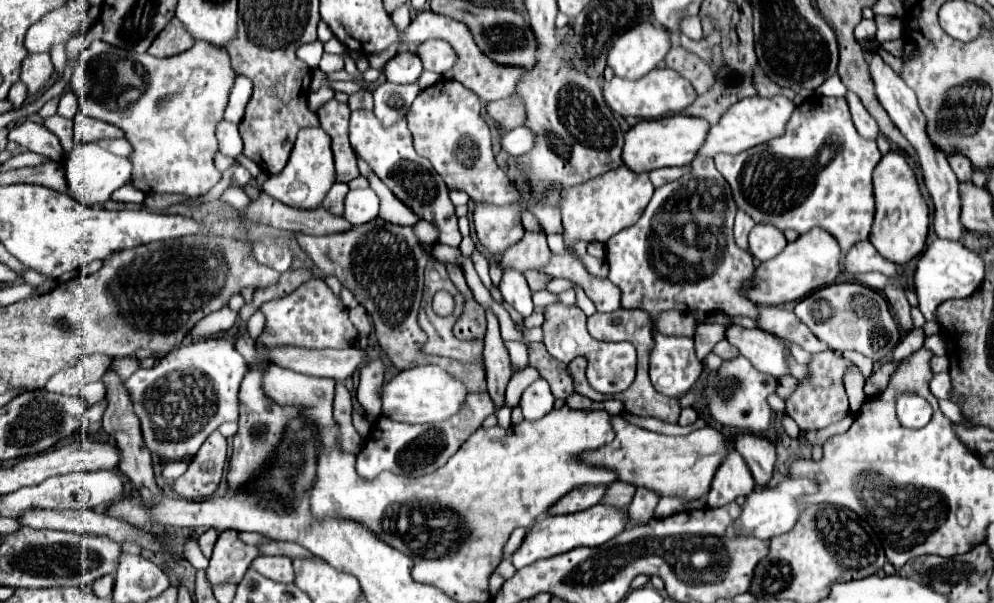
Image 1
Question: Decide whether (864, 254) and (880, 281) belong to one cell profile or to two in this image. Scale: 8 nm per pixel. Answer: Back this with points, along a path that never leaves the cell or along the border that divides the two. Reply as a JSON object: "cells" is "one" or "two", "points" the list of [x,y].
{"cells":"two","points":[[854,277],[859,277],[863,274],[871,272],[880,272],[887,276],[887,278],[889,278]]}

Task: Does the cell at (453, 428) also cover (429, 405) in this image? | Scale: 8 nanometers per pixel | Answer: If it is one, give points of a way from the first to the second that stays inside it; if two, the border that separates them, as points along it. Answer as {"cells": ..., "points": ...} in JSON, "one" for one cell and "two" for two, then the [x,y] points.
{"cells":"two","points":[[381,415],[390,417],[394,421],[411,425],[440,424],[461,412],[469,393]]}

